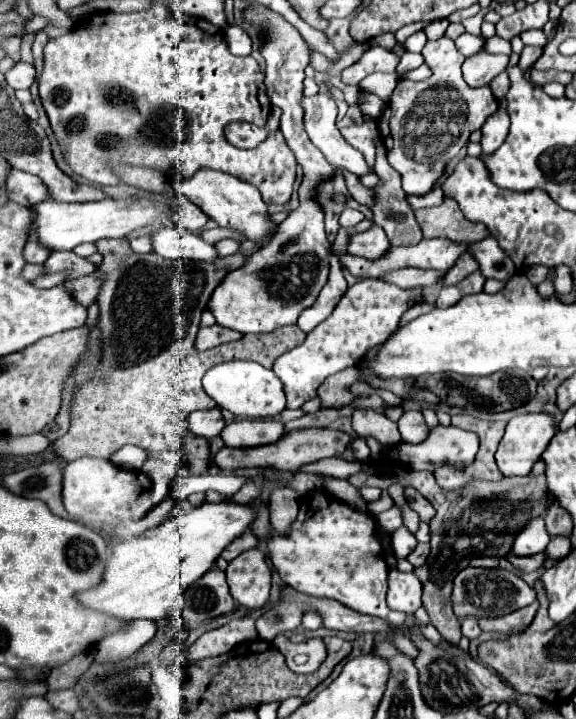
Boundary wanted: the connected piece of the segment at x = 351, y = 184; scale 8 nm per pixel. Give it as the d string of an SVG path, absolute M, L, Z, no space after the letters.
M343 170L345 174L345 182L347 182L347 190L349 194L359 202L359 204L365 204L367 208L371 208L375 204L375 198L377 198L377 192L373 188L367 188L359 182L359 178L347 170Z

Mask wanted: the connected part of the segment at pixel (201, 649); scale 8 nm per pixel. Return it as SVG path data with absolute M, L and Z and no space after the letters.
M247 614L241 618L233 618L221 628L205 632L197 642L193 642L183 654L189 658L189 662L199 662L207 658L215 658L221 654L227 654L233 646L245 642L245 640L255 640L255 620Z

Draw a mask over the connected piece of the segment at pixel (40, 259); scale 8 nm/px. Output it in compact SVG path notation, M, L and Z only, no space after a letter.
M33 232L29 236L29 240L27 240L27 246L25 246L25 258L27 258L27 262L29 264L43 264L45 258L49 258L49 254L51 254L51 250L47 246L39 244L39 240L37 240L37 236Z

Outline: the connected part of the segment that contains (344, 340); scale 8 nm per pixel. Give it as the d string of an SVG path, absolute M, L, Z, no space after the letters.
M365 278L349 286L331 316L313 328L301 346L295 346L275 360L273 372L285 386L287 408L301 408L307 400L317 396L317 388L325 378L353 366L369 348L385 342L385 338L389 338L389 334L397 328L401 314L409 306L417 304L421 296L421 288L403 290L377 278Z

